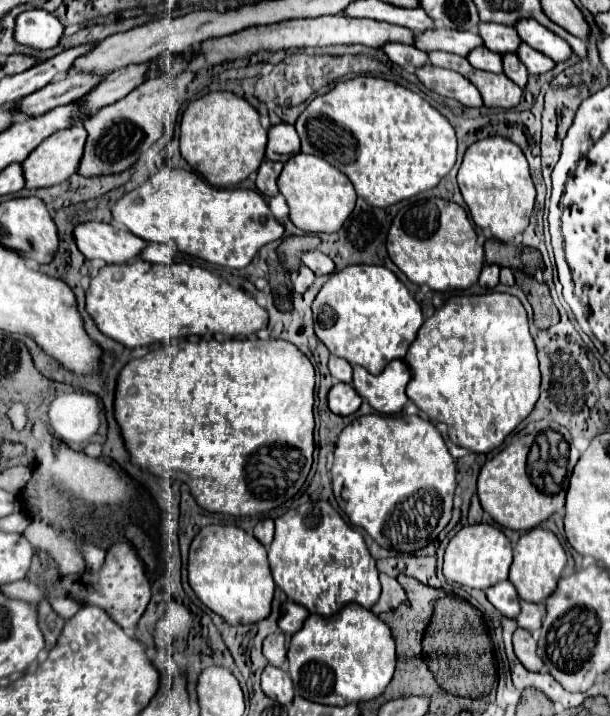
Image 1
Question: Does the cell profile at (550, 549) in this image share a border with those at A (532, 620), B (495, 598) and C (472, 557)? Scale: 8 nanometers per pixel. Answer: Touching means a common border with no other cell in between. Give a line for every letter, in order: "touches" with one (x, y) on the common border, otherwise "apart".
A: touches (531, 602)
B: touches (514, 588)
C: touches (511, 561)

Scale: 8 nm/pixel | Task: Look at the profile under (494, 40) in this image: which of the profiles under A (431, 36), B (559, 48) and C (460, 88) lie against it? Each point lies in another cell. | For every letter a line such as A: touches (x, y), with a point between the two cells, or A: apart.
A: touches (480, 37)
B: touches (517, 33)
C: apart

